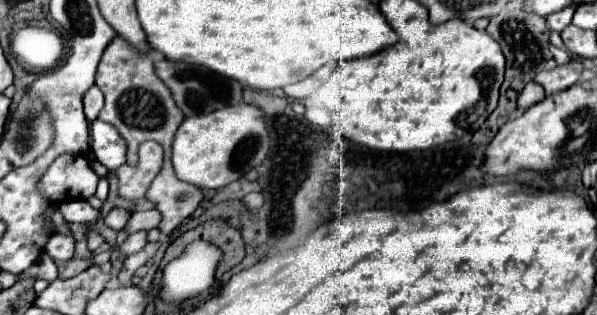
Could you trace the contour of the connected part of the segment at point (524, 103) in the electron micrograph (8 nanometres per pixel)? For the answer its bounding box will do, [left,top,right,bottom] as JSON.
[518,82,544,112]

